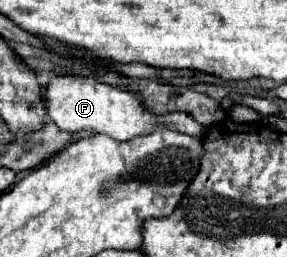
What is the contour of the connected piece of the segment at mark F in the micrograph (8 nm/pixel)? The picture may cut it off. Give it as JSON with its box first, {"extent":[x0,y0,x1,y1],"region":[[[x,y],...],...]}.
{"extent":[45,76,207,140],"region":[[[55,76],[47,86],[45,106],[49,118],[65,132],[93,130],[107,134],[115,140],[131,140],[135,136],[151,134],[153,126],[159,126],[161,122],[165,122],[165,126],[173,126],[173,130],[181,130],[183,134],[193,134],[197,138],[203,138],[203,134],[207,132],[207,128],[195,122],[189,114],[181,112],[173,112],[167,116],[151,114],[135,94],[103,84],[95,76]]]}

